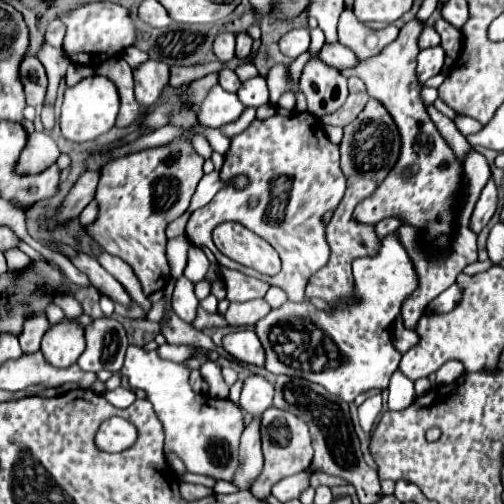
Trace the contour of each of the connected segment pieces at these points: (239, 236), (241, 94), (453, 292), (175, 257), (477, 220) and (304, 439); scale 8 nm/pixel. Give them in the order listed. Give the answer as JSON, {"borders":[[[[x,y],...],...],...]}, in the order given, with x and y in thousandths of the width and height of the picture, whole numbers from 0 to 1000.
{"borders":[[[[446,438],[423,454],[423,482],[454,514],[498,530],[526,546],[546,546],[558,534],[554,506],[534,482],[486,454],[478,442]]],[[[510,149],[502,157],[490,157],[478,177],[470,181],[470,192],[486,212],[518,212],[534,204],[534,177],[530,177],[530,157]]],[[[899,562],[891,573],[883,573],[875,585],[867,585],[851,605],[847,605],[847,617],[843,621],[887,621],[895,617],[915,593],[915,565],[911,562]]],[[[367,466],[331,478],[329,508],[339,530],[339,546],[347,554],[355,554],[367,538],[371,526],[371,494],[375,494],[375,478]]],[[[974,351],[970,363],[960,371],[954,387],[942,405],[938,431],[935,431],[935,454],[950,462],[966,438],[970,438],[988,411],[988,373]]],[[[534,808],[518,823],[518,879],[522,879],[522,903],[526,903],[526,935],[502,958],[502,970],[498,970],[498,978],[510,990],[534,986],[538,966],[550,954],[558,954],[562,946],[589,942],[589,938],[605,935],[621,911],[621,883],[617,883],[617,867],[613,867],[613,851],[609,851],[605,835],[597,835],[581,819],[550,812],[550,808]]]]}

